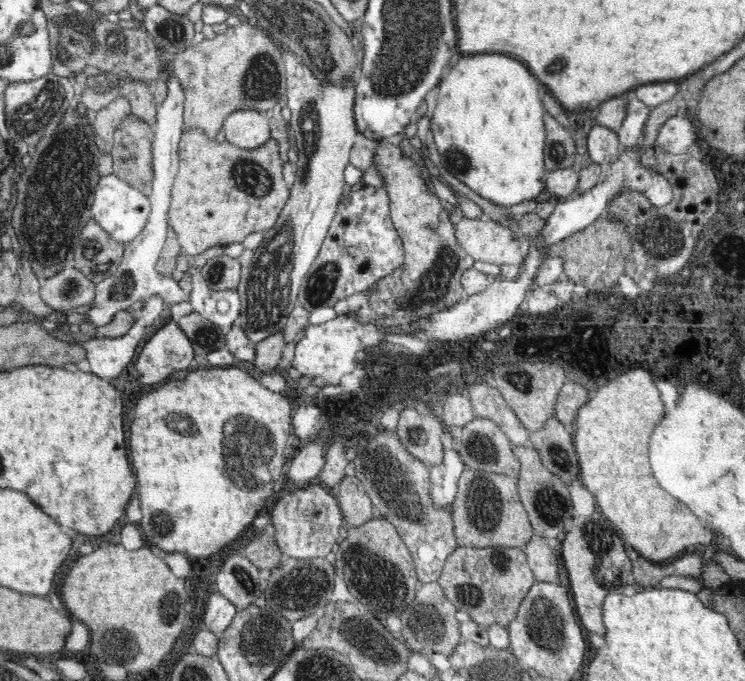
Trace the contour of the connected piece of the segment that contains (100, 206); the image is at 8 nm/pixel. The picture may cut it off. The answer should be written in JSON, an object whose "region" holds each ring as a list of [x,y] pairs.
{"region":[[[114,174],[99,178],[95,197],[91,206],[91,217],[98,221],[98,225],[115,240],[126,246],[132,242],[146,226],[151,213],[151,200],[143,190],[135,189]]]}

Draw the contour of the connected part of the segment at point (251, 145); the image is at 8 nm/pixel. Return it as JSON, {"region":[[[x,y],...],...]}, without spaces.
{"region":[[[251,109],[235,111],[224,122],[225,138],[243,150],[255,150],[271,138],[268,120],[264,113]]]}

